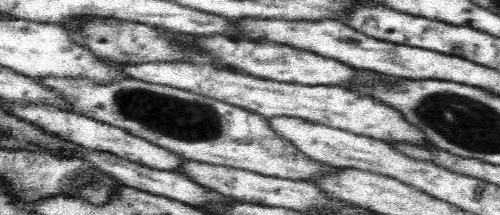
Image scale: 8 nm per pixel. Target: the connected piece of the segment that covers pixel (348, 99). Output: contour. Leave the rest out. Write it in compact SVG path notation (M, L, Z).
M143 63L123 65L127 78L183 89L235 107L253 111L263 117L287 116L303 118L305 121L326 125L333 129L350 131L355 135L367 136L382 142L409 144L419 148L437 148L419 127L405 121L396 107L391 107L374 97L347 90L339 86L307 86L297 83L281 83L253 77L242 73L218 71L213 67L192 65L191 63Z

